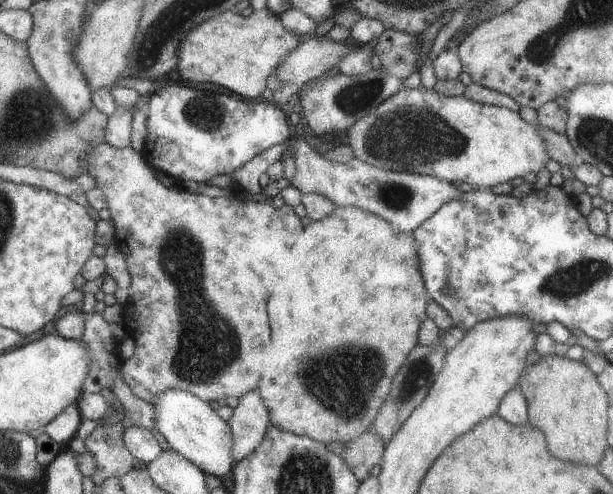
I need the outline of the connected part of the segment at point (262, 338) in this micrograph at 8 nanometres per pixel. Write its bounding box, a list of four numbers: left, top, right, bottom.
[86,141,429,445]

